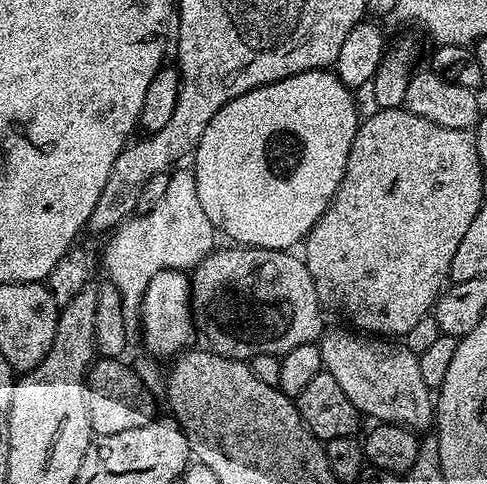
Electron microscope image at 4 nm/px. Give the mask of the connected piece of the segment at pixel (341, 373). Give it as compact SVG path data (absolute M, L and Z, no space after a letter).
M356 330L329 332L322 335L319 343L324 371L339 382L347 398L366 417L387 424L403 424L410 430L422 430L434 423L435 396L419 374L418 353L406 348L404 343Z

